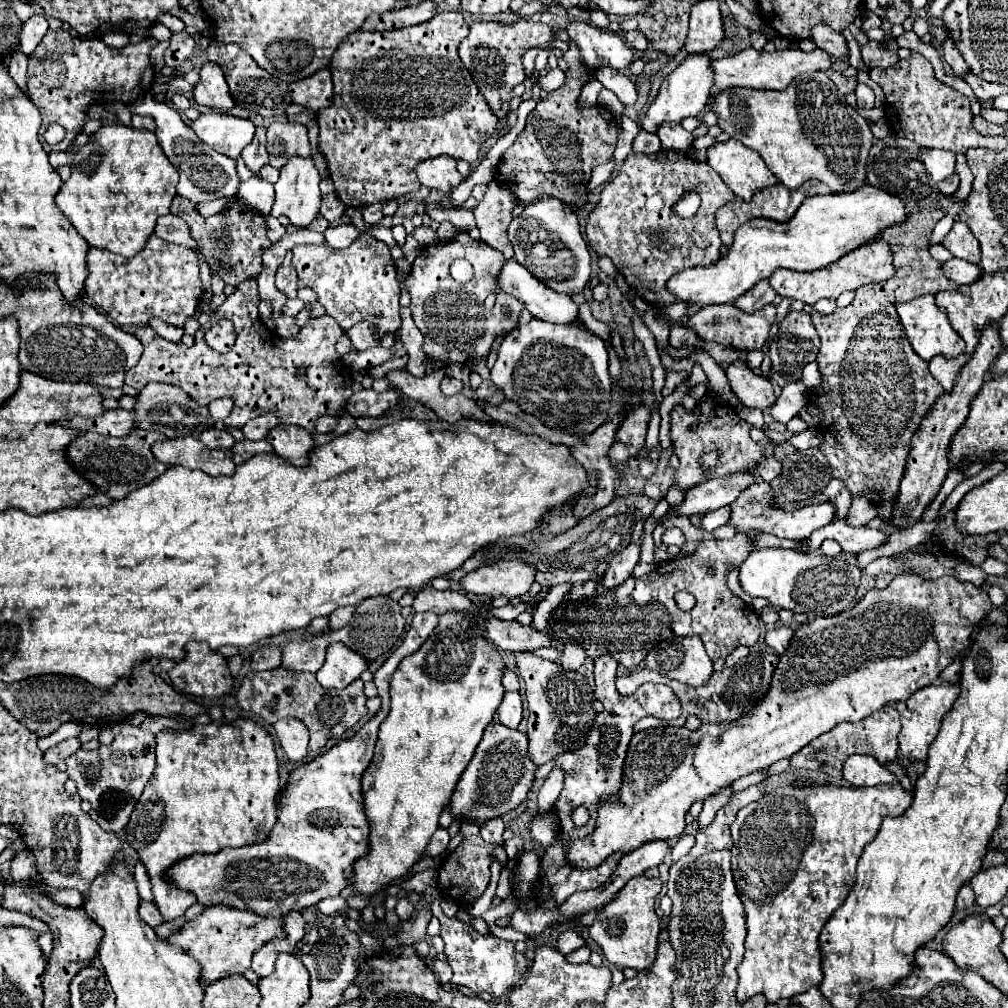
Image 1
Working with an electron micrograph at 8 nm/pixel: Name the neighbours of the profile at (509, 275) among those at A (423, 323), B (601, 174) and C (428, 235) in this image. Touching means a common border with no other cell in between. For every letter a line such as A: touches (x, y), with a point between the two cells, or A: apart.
A: touches (505, 291)
B: apart
C: apart

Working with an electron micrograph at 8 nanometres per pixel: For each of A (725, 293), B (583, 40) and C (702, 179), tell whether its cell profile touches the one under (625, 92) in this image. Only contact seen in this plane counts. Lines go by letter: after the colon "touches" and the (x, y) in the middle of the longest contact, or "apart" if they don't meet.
A: apart
B: touches (612, 67)
C: apart

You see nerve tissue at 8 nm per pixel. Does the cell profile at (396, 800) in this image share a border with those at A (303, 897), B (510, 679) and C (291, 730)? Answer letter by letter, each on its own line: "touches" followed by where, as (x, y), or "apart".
A: touches (362, 800)
B: touches (500, 679)
C: apart

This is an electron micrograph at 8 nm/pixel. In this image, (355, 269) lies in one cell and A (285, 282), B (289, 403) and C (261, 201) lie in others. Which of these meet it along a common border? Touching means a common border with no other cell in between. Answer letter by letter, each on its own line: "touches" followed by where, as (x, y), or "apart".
A: touches (294, 269)
B: touches (336, 322)
C: apart

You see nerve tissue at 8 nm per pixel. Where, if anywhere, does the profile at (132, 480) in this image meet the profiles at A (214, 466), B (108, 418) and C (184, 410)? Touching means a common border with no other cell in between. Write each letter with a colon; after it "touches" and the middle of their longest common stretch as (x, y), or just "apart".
A: touches (154, 455)
B: touches (112, 436)
C: touches (151, 430)

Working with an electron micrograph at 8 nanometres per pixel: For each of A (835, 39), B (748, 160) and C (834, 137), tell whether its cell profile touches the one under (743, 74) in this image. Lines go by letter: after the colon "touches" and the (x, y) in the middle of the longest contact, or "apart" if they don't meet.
A: touches (826, 51)
B: apart
C: touches (769, 89)

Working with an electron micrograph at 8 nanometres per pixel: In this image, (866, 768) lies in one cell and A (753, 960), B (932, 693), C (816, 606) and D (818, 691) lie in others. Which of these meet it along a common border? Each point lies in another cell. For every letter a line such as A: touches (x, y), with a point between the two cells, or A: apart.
A: touches (871, 786)
B: apart
C: apart
D: apart

